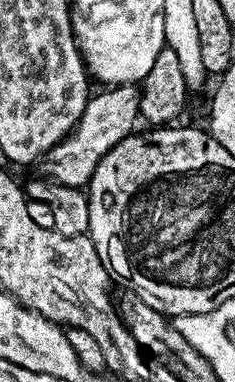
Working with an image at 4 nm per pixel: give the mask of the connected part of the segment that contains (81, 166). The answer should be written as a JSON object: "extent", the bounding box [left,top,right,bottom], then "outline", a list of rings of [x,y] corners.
{"extent":[40,85,141,187],"outline":[[[136,85],[110,86],[102,89],[102,94],[94,93],[83,108],[72,134],[67,135],[57,146],[52,146],[48,154],[40,159],[40,173],[46,179],[64,186],[88,187],[91,176],[103,158],[128,134],[138,129],[141,118],[141,92]]]}

